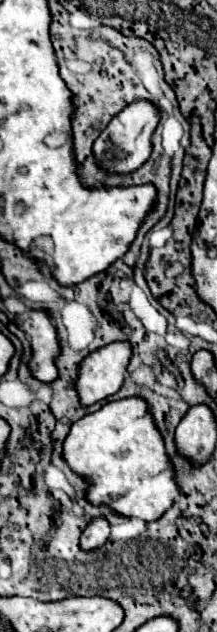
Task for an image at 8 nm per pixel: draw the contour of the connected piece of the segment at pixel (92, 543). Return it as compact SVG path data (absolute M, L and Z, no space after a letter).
M96 518L88 524L88 528L80 536L80 548L82 550L94 550L102 548L110 536L110 526L104 518Z

